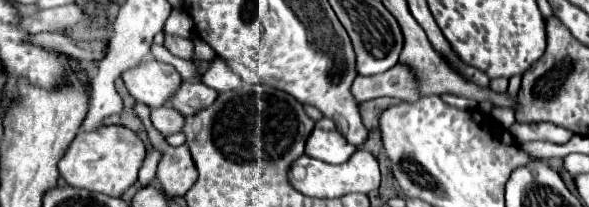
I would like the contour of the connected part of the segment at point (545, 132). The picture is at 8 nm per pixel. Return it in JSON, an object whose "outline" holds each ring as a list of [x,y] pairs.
{"outline":[[[513,123],[511,125],[511,135],[517,137],[519,143],[529,143],[529,141],[551,141],[551,143],[567,143],[573,133],[555,125],[555,123]]]}

